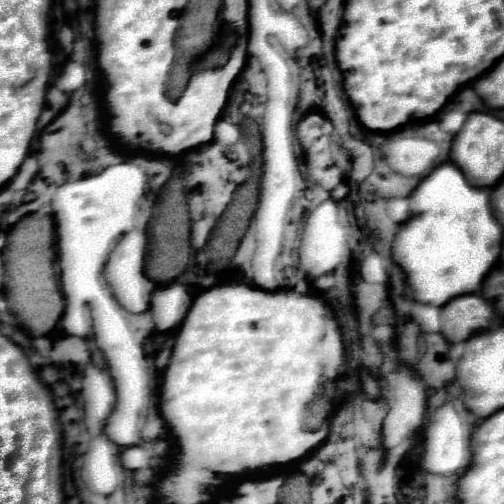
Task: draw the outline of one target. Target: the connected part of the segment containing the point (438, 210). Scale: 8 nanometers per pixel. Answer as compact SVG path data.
M451 161L441 163L435 167L427 177L421 179L421 183L411 193L411 209L415 211L401 227L393 241L393 261L401 265L401 269L407 275L407 283L413 289L413 297L419 303L429 303L435 307L443 307L451 297L463 295L463 293L477 293L481 289L481 283L485 275L491 271L495 261L501 253L501 237L503 229L493 217L491 203L489 203L489 189L475 189L469 185L469 181L451 165Z

